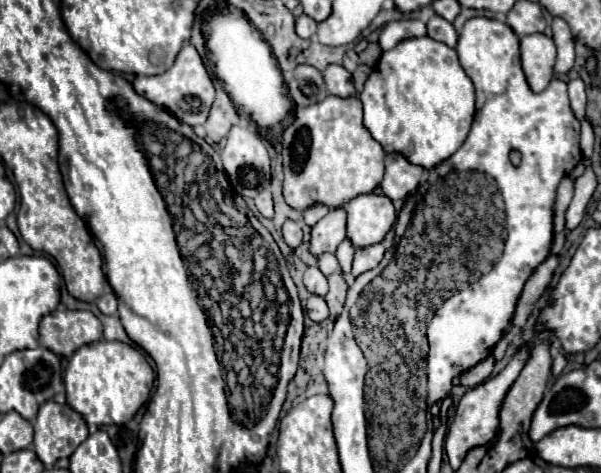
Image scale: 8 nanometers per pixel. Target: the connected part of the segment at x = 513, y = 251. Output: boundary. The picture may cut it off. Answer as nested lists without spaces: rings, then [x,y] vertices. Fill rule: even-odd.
[[[473,17],[473,19],[465,21],[455,49],[457,49],[461,67],[465,69],[465,73],[469,75],[469,79],[475,85],[477,111],[475,111],[473,127],[471,127],[465,143],[447,161],[439,163],[433,171],[439,177],[447,175],[449,171],[479,171],[479,173],[491,175],[497,181],[499,191],[505,201],[507,239],[505,239],[503,257],[497,261],[497,265],[487,275],[483,275],[477,283],[473,283],[467,289],[449,297],[443,303],[443,307],[435,313],[435,317],[431,319],[431,323],[427,327],[427,339],[429,339],[428,407],[445,399],[453,387],[453,379],[459,377],[463,371],[475,367],[479,361],[487,359],[491,355],[491,349],[497,345],[497,341],[509,331],[511,319],[515,315],[515,305],[521,297],[525,281],[537,269],[537,265],[549,257],[549,251],[551,251],[553,205],[555,205],[557,185],[565,177],[565,173],[569,175],[575,169],[575,165],[583,159],[581,149],[579,149],[579,121],[575,119],[575,115],[569,107],[567,83],[561,79],[553,79],[551,85],[543,93],[533,93],[523,75],[519,37],[513,33],[513,29],[505,21],[489,19],[489,17]],[[511,149],[519,149],[523,155],[519,167],[515,167],[509,161]]]

